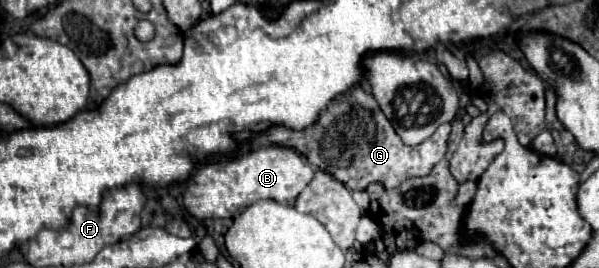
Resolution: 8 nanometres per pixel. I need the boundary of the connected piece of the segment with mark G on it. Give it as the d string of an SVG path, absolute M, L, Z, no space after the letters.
M351 87L349 91L337 95L335 101L321 111L319 119L305 129L297 131L285 125L273 125L261 133L241 131L241 133L235 133L233 137L237 143L247 143L251 139L255 141L269 139L275 145L291 147L303 153L311 165L335 175L335 179L345 183L349 189L363 191L367 189L369 183L375 183L375 181L385 185L387 189L393 189L393 187L399 187L399 183L403 183L405 179L429 175L431 169L447 153L449 131L451 131L451 125L441 123L429 139L425 139L415 147L407 147L401 143L399 135L383 115L375 97L363 91L363 87Z

